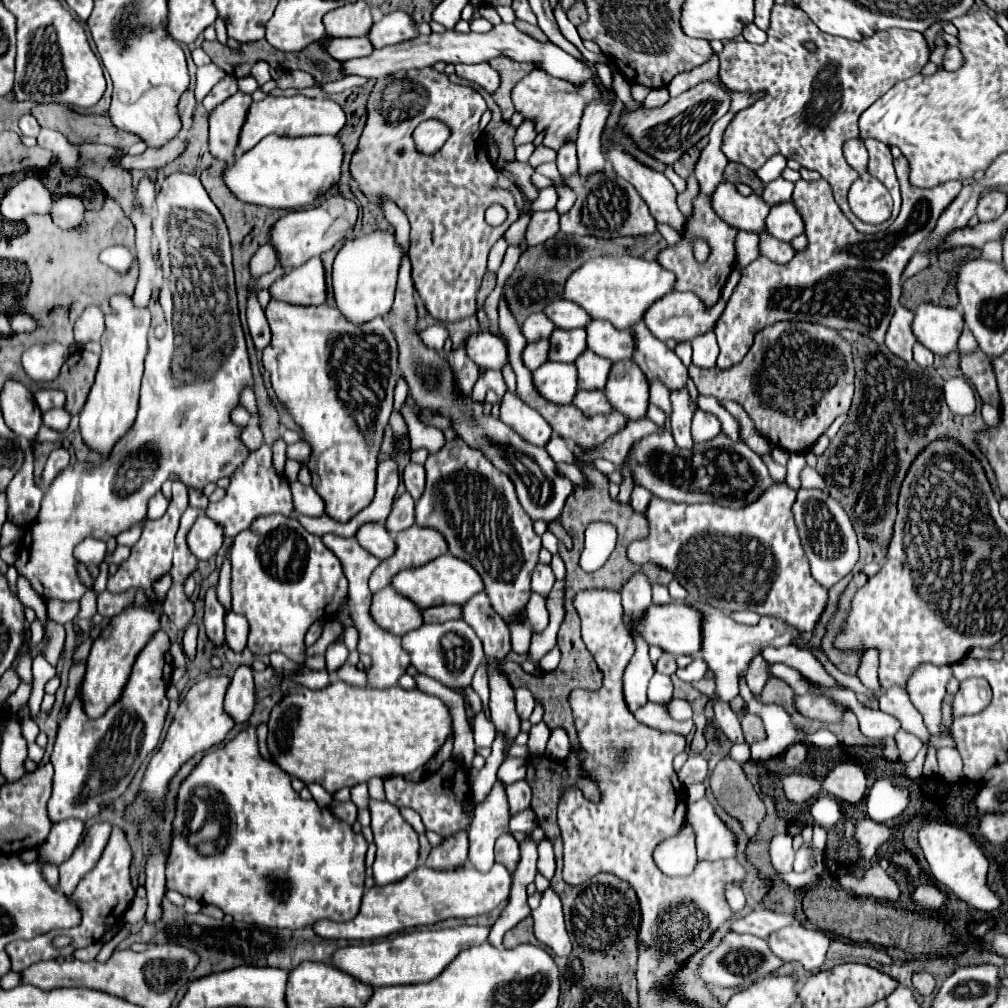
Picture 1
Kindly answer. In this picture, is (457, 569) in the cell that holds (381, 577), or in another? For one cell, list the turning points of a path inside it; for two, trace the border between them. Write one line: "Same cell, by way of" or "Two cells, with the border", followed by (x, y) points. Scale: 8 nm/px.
Two cells, with the border (390, 586), (392, 577), (400, 571), (420, 567), (420, 565), (425, 565), (428, 561), (437, 559), (440, 555), (447, 555), (449, 552)

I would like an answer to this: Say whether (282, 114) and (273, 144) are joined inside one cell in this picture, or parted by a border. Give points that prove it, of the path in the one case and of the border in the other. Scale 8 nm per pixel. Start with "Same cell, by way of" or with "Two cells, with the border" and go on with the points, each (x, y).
Two cells, with the border (244, 153), (252, 149), (254, 145), (257, 145), (264, 137), (273, 134), (284, 137), (337, 136)

